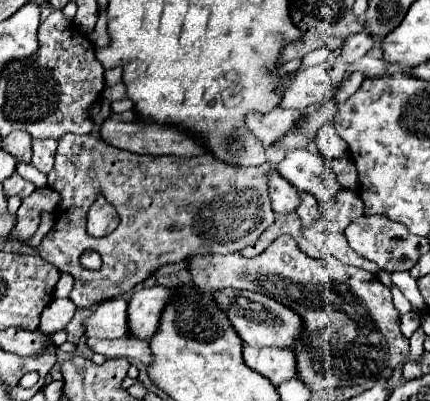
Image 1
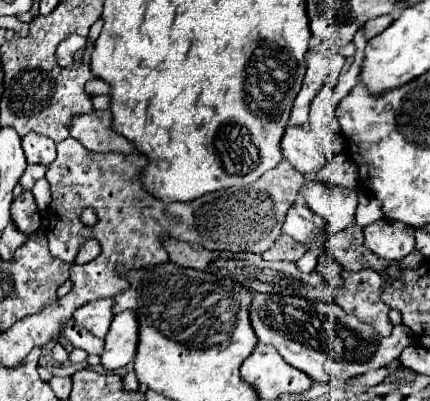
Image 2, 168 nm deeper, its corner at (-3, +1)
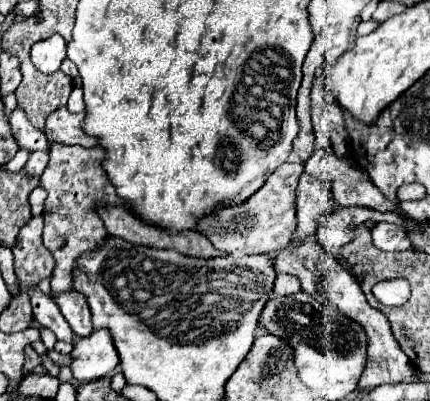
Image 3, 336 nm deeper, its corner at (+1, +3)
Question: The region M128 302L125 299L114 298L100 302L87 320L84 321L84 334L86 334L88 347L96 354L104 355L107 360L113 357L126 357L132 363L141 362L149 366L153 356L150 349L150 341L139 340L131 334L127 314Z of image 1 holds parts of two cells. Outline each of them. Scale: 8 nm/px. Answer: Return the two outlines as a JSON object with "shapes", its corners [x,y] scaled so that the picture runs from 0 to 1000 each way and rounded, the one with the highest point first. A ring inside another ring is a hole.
{"shapes":[[[[265,743],[233,753],[202,798],[195,800],[195,833],[221,845],[300,845],[312,843],[298,808],[298,753]]],[[[202,843],[205,865],[223,883],[242,885],[249,898],[263,890],[293,890],[307,905],[328,903],[347,913],[356,888],[349,870],[349,850],[300,845],[221,845]]]]}

